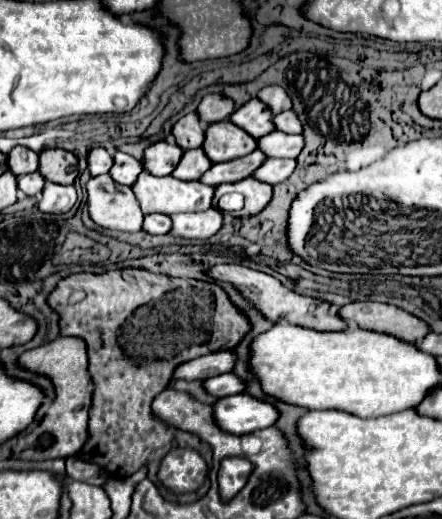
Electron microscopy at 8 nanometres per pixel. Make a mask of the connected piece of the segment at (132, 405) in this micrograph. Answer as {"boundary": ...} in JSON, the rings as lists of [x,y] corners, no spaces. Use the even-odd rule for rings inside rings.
{"boundary":[[[123,268],[123,270],[109,270],[109,272],[103,272],[103,274],[91,274],[91,272],[79,272],[79,274],[71,274],[67,278],[63,278],[57,288],[49,294],[47,298],[49,306],[53,310],[59,312],[61,316],[61,336],[81,336],[85,338],[87,342],[87,352],[89,352],[89,362],[91,362],[91,372],[95,374],[93,376],[93,384],[95,384],[95,392],[93,392],[93,406],[91,406],[91,416],[89,416],[89,440],[87,444],[81,448],[79,452],[79,458],[81,460],[87,460],[87,462],[93,462],[93,464],[99,464],[103,466],[107,472],[111,472],[113,476],[117,474],[119,478],[127,478],[131,474],[135,474],[141,466],[149,466],[149,478],[153,480],[153,484],[159,488],[159,478],[157,478],[157,472],[159,472],[159,466],[161,466],[161,460],[171,452],[171,442],[177,440],[177,446],[181,448],[193,448],[197,450],[205,460],[207,464],[211,464],[211,448],[209,444],[201,442],[199,436],[193,436],[191,432],[181,432],[177,428],[169,428],[163,420],[157,420],[157,416],[153,416],[153,410],[151,410],[151,404],[155,400],[155,396],[159,392],[163,392],[165,388],[169,388],[171,380],[173,380],[173,372],[177,366],[193,360],[193,358],[199,358],[199,356],[205,356],[205,354],[211,354],[211,352],[217,352],[217,350],[229,350],[229,348],[235,348],[251,330],[251,322],[247,318],[247,314],[243,310],[239,310],[231,300],[229,300],[229,294],[217,286],[215,282],[205,282],[205,280],[193,280],[193,278],[173,278],[173,276],[167,276],[167,274],[159,274],[159,272],[151,272],[151,270],[143,270],[143,268]]]}

